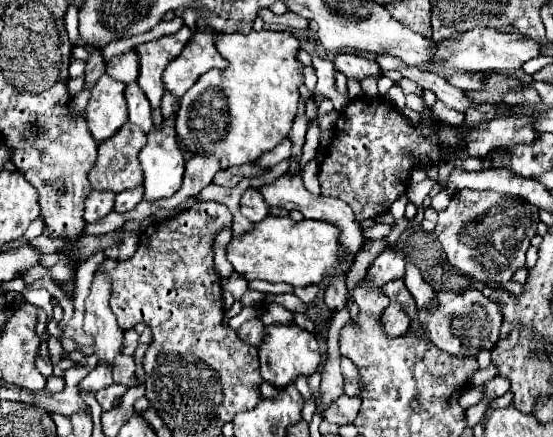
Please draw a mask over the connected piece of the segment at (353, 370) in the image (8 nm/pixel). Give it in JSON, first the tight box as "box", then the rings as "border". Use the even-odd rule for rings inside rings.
{"box":[341,357,363,397],"border":[[[343,357],[341,359],[341,371],[343,371],[343,377],[345,377],[345,393],[351,395],[351,397],[359,395],[363,385],[361,385],[361,375],[357,373],[357,365],[353,367],[353,361]]]}

